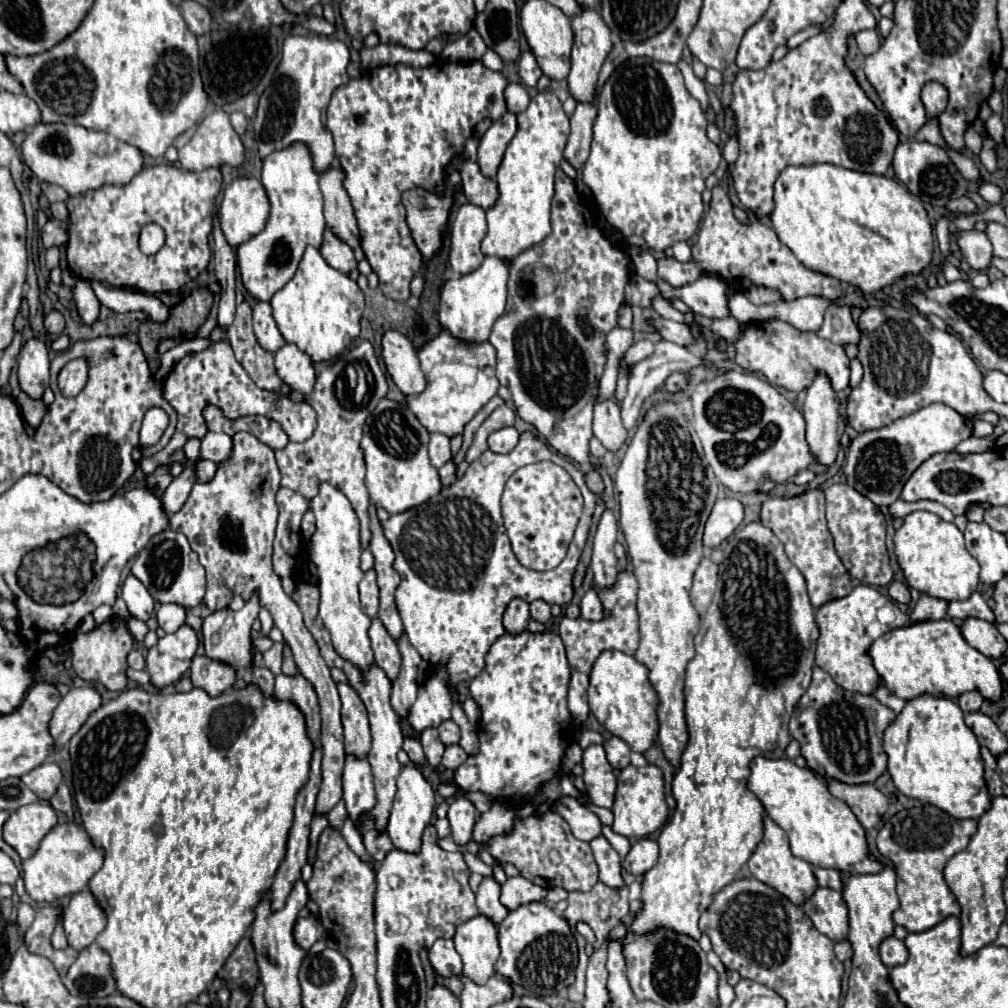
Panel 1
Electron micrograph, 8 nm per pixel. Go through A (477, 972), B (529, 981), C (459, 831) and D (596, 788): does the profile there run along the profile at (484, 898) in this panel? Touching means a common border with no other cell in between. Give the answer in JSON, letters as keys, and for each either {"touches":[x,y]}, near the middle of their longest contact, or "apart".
{"A":{"touches":[488,918]},"B":{"touches":[503,919]},"C":"apart","D":"apart"}

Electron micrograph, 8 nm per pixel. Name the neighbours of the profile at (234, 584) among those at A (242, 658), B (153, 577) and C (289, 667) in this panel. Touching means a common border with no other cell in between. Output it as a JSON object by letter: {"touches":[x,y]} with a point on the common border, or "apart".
{"A":{"touches":[257,596]},"B":{"touches":[197,558]},"C":{"touches":[292,654]}}

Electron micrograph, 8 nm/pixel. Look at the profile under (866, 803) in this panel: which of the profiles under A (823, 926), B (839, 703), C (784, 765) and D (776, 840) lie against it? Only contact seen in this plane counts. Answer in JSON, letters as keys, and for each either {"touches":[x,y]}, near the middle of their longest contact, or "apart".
{"A":"apart","B":{"touches":[849,783]},"C":{"touches":[847,805]},"D":"apart"}

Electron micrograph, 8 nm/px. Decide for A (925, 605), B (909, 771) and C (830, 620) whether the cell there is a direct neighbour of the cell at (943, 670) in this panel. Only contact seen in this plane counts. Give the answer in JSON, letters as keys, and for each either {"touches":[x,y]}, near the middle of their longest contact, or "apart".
{"A":{"touches":[927,620]},"B":{"touches":[932,694]},"C":{"touches":[873,643]}}

